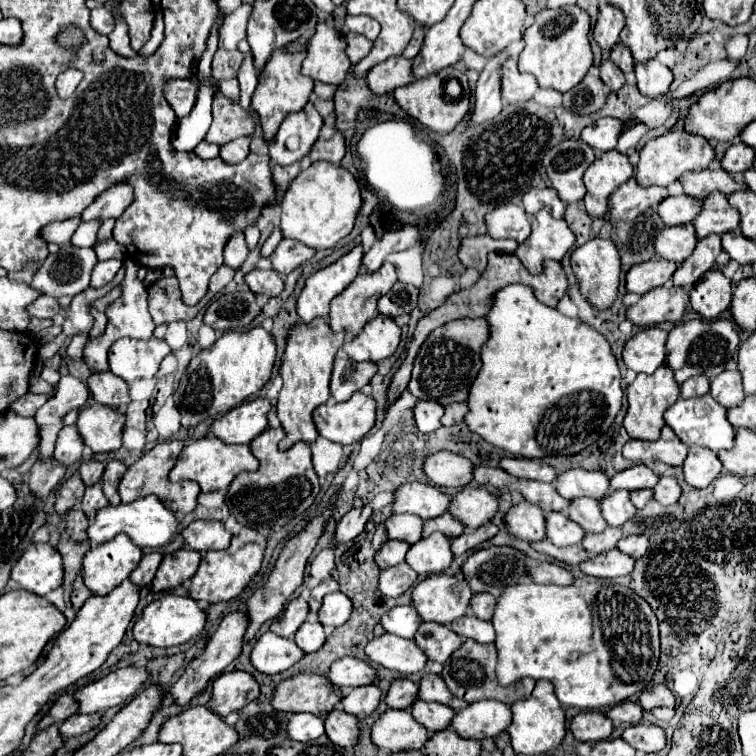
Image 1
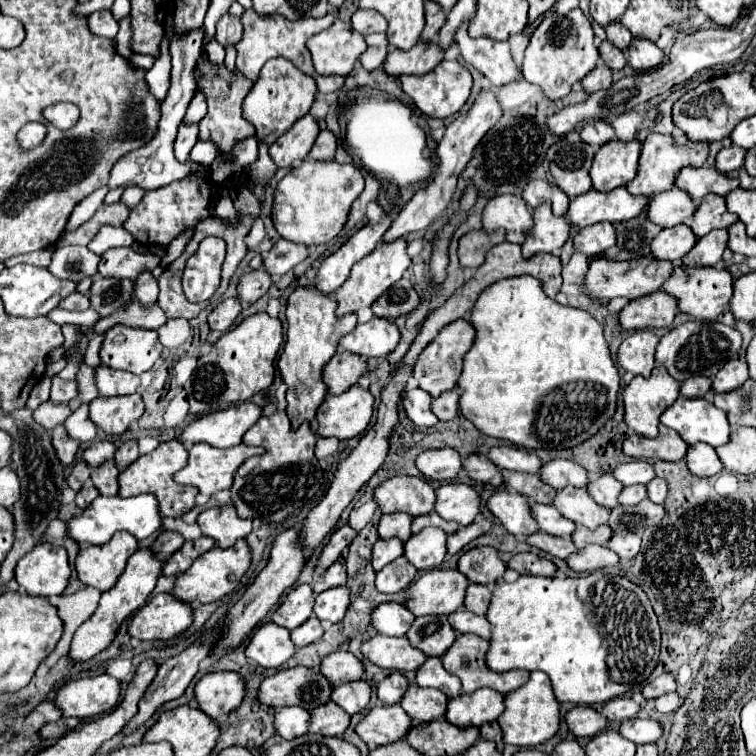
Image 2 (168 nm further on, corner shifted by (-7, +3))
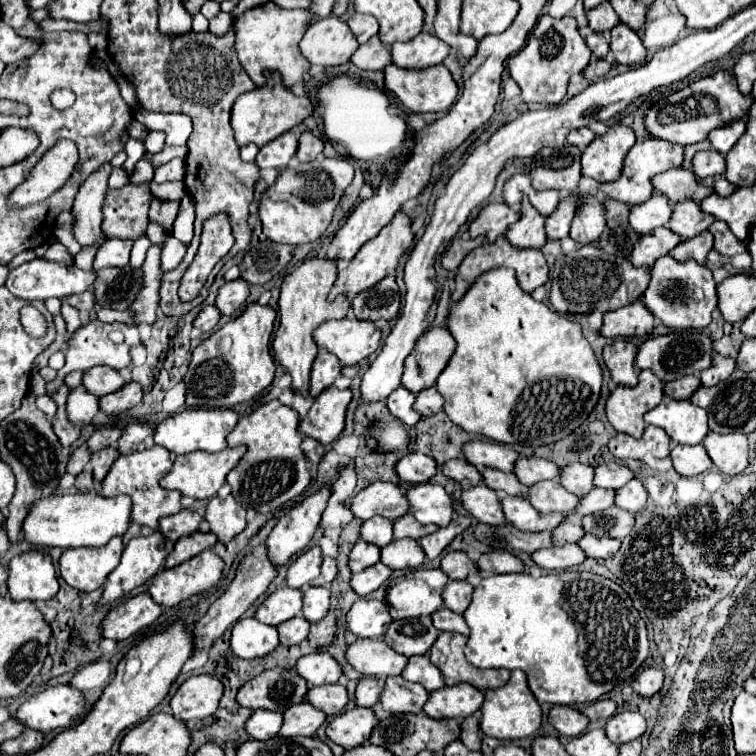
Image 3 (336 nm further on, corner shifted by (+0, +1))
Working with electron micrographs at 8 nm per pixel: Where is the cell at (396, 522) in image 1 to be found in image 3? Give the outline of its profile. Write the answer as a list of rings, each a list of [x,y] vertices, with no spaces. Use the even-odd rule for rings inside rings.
[[[374,517],[364,521],[360,527],[360,539],[376,547],[388,545],[392,541],[392,521],[384,517]]]

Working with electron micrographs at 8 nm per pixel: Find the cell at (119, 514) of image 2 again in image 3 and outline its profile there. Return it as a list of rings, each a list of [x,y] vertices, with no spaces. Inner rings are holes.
[[[92,493],[50,495],[32,503],[22,523],[22,533],[24,539],[36,547],[100,547],[112,537],[126,533],[130,525],[130,507],[132,501],[128,499],[128,495],[118,495],[110,499]]]

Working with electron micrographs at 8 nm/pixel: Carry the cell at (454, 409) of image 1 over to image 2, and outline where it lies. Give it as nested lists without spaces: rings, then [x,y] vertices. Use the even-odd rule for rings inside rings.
[[[459,391],[443,393],[443,397],[437,397],[433,401],[433,413],[439,421],[449,421],[459,415]]]

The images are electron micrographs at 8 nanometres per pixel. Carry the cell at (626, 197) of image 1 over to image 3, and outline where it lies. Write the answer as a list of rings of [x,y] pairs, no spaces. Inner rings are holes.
[[[566,195],[558,207],[546,217],[546,237],[548,239],[564,239],[568,235],[568,229],[570,229],[570,221],[572,221],[572,215],[576,213],[576,197],[574,195]]]

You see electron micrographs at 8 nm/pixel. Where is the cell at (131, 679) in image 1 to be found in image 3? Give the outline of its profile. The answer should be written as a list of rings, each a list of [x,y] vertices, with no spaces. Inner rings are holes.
[[[70,685],[48,687],[46,691],[30,697],[16,711],[16,719],[34,731],[50,733],[54,729],[66,729],[82,715],[84,697]]]

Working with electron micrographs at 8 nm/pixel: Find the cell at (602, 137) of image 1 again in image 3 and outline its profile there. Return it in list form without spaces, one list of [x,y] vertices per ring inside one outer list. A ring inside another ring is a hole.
[[[582,127],[582,129],[570,131],[570,133],[568,133],[568,137],[566,137],[566,141],[568,141],[570,145],[576,145],[576,147],[584,149],[584,147],[594,139],[594,137],[596,137],[596,135],[594,135],[594,131],[590,131],[588,127]]]

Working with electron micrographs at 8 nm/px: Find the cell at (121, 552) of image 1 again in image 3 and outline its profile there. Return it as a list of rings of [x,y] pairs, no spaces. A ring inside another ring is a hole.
[[[114,537],[102,547],[76,547],[60,555],[60,577],[76,591],[94,591],[104,585],[122,555],[122,539]]]

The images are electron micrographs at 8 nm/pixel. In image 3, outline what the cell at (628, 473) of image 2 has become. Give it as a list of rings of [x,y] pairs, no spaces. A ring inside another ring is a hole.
[[[602,463],[594,469],[594,487],[602,487],[602,489],[620,489],[624,483],[628,483],[634,475],[628,467],[620,465],[620,463]]]

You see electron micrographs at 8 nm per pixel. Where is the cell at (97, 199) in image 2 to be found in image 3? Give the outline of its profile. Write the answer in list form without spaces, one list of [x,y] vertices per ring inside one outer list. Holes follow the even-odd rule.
[[[113,168],[111,175],[108,179],[109,188],[121,188],[129,183],[130,178],[128,177],[125,170],[122,168]]]

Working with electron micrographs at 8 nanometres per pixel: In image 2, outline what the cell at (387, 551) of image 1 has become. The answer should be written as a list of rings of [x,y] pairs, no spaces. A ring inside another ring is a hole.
[[[379,539],[373,547],[373,569],[381,571],[387,563],[401,557],[403,549],[405,549],[403,541],[399,541],[399,539],[387,539],[387,541]]]

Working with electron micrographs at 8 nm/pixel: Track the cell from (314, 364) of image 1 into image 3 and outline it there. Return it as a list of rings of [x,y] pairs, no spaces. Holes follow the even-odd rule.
[[[310,257],[306,259],[296,271],[286,275],[282,283],[280,293],[280,327],[274,333],[272,349],[274,359],[284,367],[286,373],[292,377],[292,389],[300,391],[302,395],[308,395],[308,379],[310,369],[316,359],[318,347],[312,339],[312,333],[318,325],[322,325],[329,315],[333,319],[343,319],[351,307],[345,295],[339,295],[332,302],[328,301],[328,293],[336,281],[336,261],[334,259],[322,259],[322,257]],[[300,287],[300,289],[298,289]]]

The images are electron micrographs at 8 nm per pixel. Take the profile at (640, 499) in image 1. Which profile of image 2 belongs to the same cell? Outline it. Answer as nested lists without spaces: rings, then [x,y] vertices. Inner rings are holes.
[[[631,485],[631,487],[623,489],[623,493],[619,495],[619,503],[621,505],[637,505],[645,497],[647,497],[647,487],[645,485]]]

